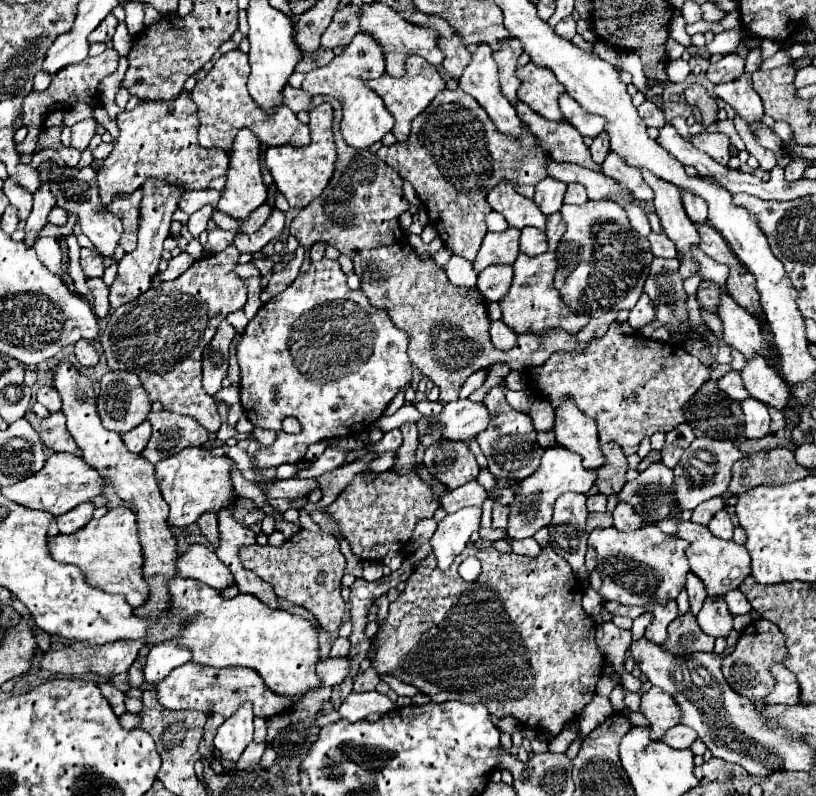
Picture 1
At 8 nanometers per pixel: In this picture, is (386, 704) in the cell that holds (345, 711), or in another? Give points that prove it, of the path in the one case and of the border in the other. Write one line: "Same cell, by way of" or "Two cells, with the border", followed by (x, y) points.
Same cell, by way of (365, 701)

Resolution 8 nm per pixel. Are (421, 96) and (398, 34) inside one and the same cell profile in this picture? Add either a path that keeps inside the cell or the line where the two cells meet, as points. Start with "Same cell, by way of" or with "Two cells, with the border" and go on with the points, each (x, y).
Two cells, with the border (386, 72), (389, 76), (395, 78), (403, 77), (405, 75), (405, 60), (408, 60), (412, 55), (423, 57), (428, 63), (437, 66)

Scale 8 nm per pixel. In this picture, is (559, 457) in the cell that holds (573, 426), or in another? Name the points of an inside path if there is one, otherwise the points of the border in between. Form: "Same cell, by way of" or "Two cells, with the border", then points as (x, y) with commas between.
Two cells, with the border (558, 445), (564, 446), (566, 449), (568, 449), (569, 452), (581, 455), (583, 457), (584, 467), (591, 470), (595, 470)

